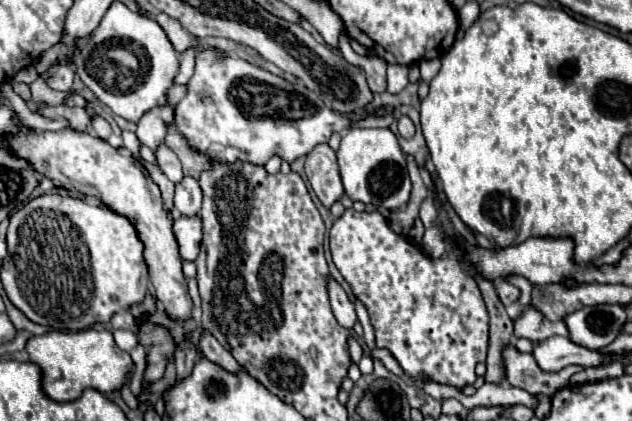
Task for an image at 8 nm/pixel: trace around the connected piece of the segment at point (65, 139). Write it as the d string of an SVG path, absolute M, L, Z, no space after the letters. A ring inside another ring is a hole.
M72 128L40 134L34 130L22 130L12 136L8 144L18 156L26 158L38 174L51 179L57 187L64 188L65 176L78 184L94 186L100 194L100 200L108 208L130 218L138 230L140 240L144 242L144 258L148 264L150 282L156 290L158 302L164 306L164 312L180 322L192 316L194 302L188 294L188 282L182 272L182 258L178 256L178 242L172 230L172 220L168 218L168 210L162 204L160 188L152 182L140 160L126 158L104 140L86 132L76 132Z

